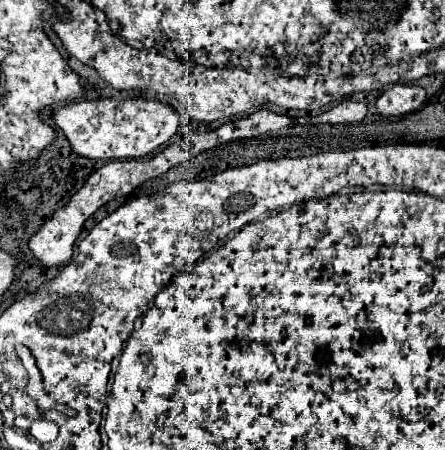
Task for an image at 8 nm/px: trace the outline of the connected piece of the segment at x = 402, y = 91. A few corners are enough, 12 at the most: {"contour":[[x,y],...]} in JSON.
{"contour":[[396,83],[376,107],[384,117],[400,117],[420,109],[426,91]]}

